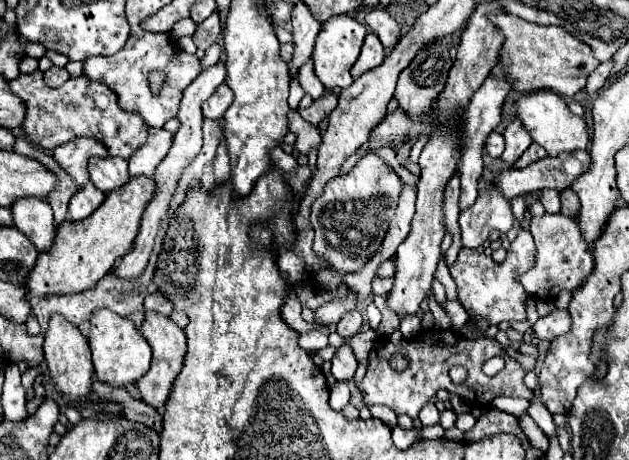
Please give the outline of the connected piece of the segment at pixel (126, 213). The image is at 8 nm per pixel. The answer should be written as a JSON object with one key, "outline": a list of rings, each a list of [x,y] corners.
{"outline":[[[134,178],[122,188],[112,190],[102,206],[84,220],[64,220],[58,226],[54,244],[38,254],[38,264],[34,264],[34,272],[26,278],[26,296],[28,300],[34,296],[64,296],[78,294],[94,288],[98,280],[102,280],[112,266],[126,256],[140,228],[140,218],[144,208],[154,196],[154,180],[150,178]]]}

